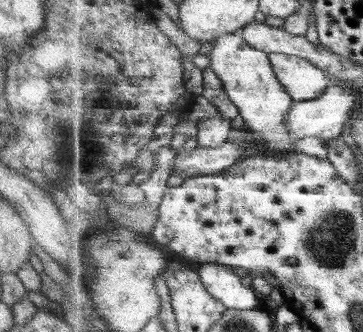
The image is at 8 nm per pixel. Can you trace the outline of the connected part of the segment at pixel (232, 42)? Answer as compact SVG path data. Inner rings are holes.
M240 32L225 33L214 41L209 61L209 67L223 80L229 98L239 108L246 128L263 136L259 148L276 156L276 153L292 154L295 142L289 135L285 120L295 100L278 80L269 54L249 45Z

